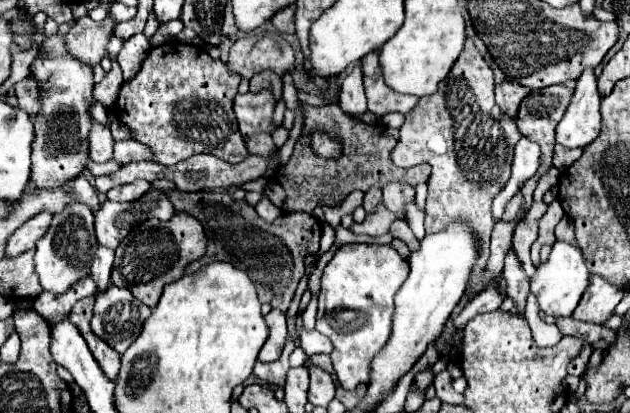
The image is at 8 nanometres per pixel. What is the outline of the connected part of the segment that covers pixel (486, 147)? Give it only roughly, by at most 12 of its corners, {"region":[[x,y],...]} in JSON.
{"region":[[472,40],[406,114],[392,162],[428,162],[426,232],[482,236],[516,122]]}

